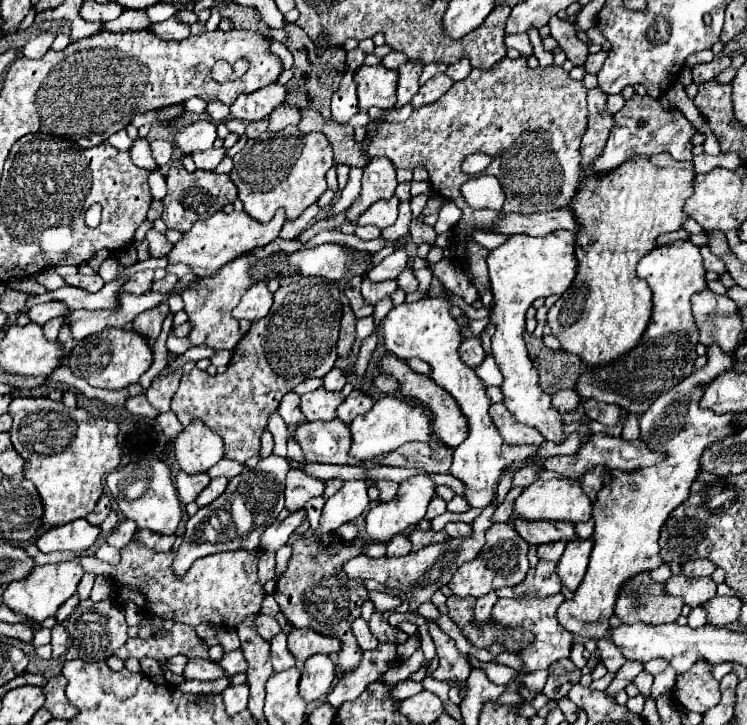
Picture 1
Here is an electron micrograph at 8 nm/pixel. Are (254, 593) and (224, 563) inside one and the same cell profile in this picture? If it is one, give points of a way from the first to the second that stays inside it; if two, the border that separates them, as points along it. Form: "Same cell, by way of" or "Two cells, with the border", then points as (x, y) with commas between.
Same cell, by way of (242, 576)

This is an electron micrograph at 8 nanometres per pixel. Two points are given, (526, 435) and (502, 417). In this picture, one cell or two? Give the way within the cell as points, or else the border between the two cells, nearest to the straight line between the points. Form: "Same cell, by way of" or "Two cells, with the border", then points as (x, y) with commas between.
Same cell, by way of (511, 431)

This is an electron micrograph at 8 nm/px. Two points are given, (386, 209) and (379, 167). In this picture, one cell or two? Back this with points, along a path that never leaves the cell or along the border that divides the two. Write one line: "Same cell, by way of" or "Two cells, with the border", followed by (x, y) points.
Two cells, with the border (358, 225), (359, 219), (365, 215), (366, 210), (370, 206), (373, 206), (380, 200), (389, 200), (395, 195)

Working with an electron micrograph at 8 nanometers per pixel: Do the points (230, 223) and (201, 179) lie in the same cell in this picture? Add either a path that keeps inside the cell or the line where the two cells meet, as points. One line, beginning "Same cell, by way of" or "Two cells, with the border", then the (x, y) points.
Two cells, with the border (183, 233), (189, 232), (198, 220), (208, 219), (212, 214), (222, 210)

